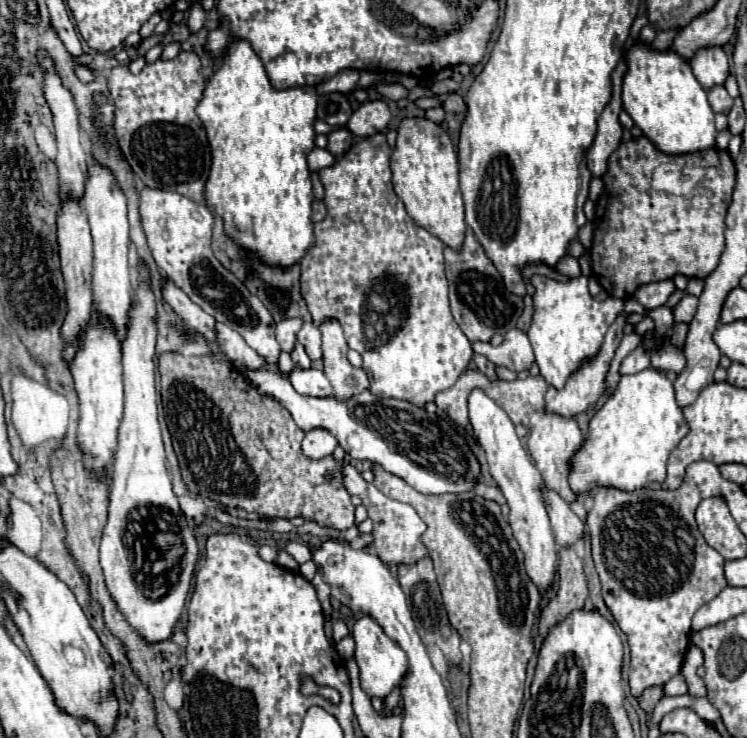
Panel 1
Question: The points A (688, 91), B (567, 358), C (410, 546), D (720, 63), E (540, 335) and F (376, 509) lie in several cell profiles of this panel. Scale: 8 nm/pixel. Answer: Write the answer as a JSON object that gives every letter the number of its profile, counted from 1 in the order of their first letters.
{"A":1,"B":2,"C":3,"D":4,"E":2,"F":3}

